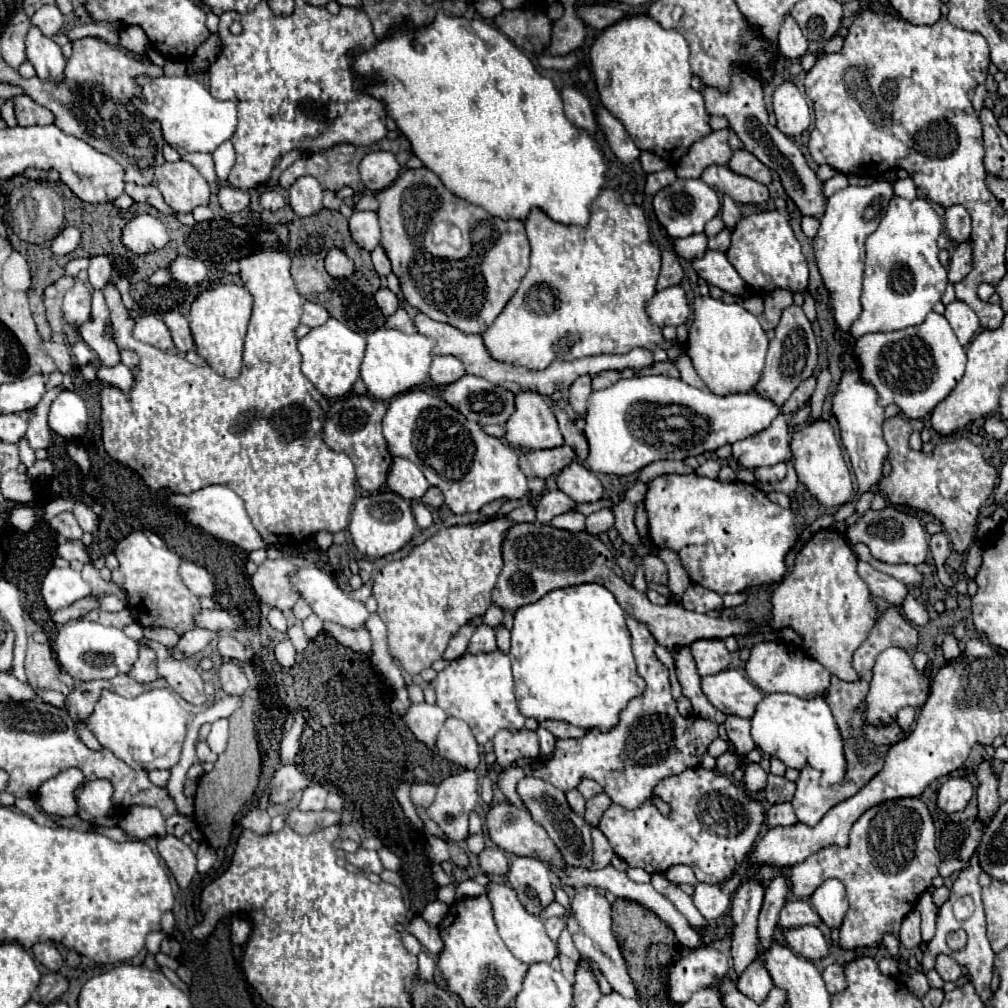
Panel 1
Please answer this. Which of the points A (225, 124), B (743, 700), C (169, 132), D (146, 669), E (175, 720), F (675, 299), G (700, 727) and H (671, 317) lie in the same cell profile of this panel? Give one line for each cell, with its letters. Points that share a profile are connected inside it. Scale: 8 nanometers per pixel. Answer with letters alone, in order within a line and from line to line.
A C
B
D
E
F H
G

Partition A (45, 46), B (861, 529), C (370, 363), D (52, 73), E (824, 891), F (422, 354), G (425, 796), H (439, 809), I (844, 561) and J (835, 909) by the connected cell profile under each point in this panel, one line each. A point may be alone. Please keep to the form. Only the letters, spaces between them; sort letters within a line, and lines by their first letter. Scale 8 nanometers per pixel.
A D
B
C F
E J
G
H
I

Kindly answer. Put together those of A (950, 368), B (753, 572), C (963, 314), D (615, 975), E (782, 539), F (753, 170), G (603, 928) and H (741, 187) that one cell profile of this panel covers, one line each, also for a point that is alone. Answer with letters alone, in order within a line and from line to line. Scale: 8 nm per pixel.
A
B E
C
D G
F
H

